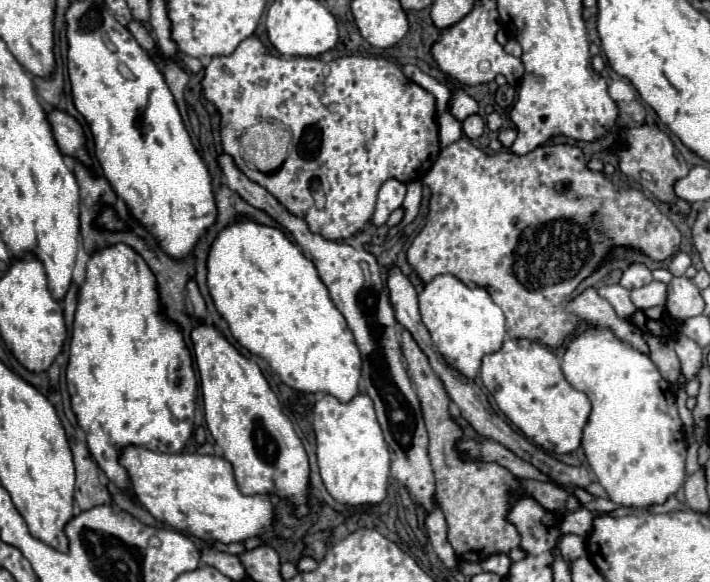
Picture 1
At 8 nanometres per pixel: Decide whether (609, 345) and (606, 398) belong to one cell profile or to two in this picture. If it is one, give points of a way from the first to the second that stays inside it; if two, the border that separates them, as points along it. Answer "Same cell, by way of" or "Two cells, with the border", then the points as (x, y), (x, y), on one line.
Same cell, by way of (603, 384)

